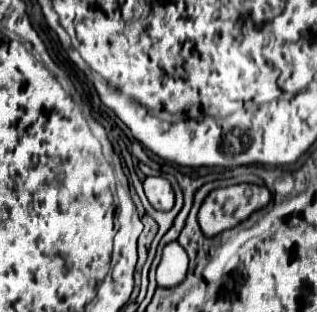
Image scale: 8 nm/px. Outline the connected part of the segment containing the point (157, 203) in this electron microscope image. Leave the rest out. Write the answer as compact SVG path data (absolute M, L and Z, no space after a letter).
M149 176L149 178L145 178L143 186L145 186L145 194L147 194L147 198L149 198L149 202L155 210L167 212L167 210L173 208L175 193L171 184L169 184L169 180L165 180L161 176L159 178Z

